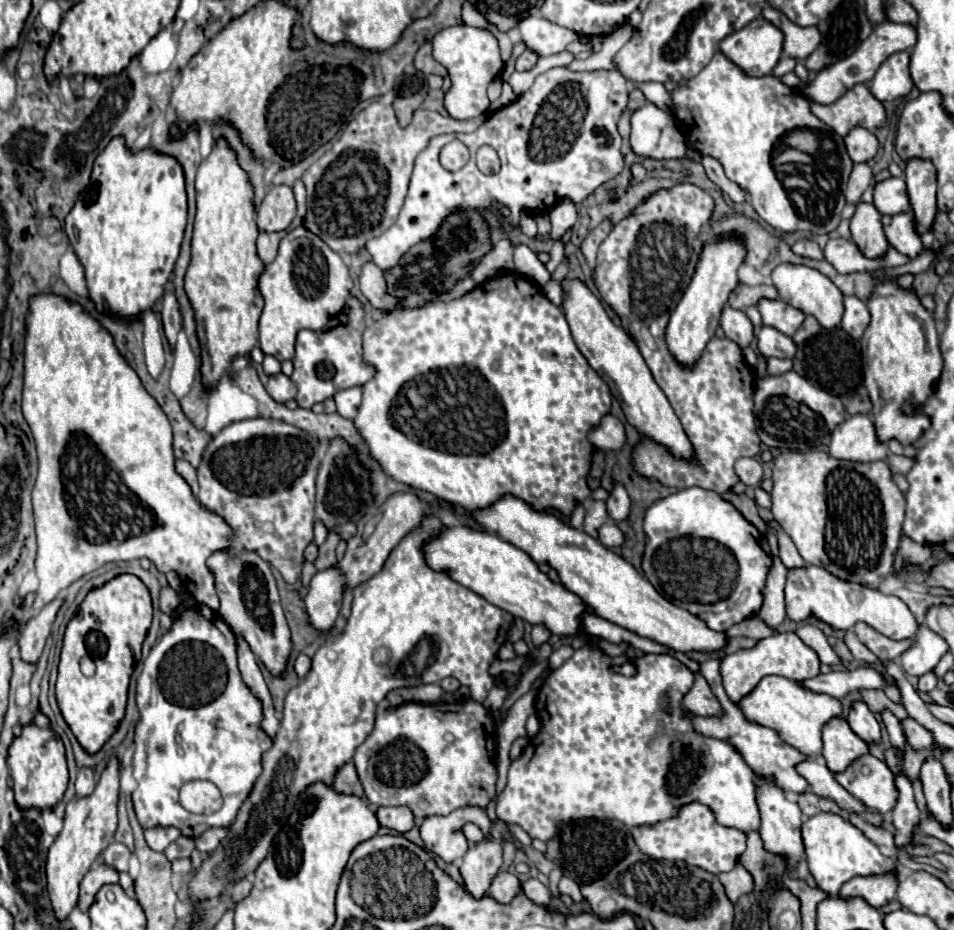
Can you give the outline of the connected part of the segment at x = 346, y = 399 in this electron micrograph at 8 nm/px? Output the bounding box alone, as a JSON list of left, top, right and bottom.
[334,386,362,420]

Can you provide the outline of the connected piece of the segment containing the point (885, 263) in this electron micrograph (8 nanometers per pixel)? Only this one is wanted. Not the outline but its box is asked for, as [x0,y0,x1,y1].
[824,238,910,274]

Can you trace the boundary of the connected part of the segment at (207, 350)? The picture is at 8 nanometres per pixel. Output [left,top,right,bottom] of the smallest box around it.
[184,138,266,384]

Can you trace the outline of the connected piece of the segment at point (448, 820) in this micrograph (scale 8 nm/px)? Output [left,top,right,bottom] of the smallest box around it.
[420,808,490,862]

